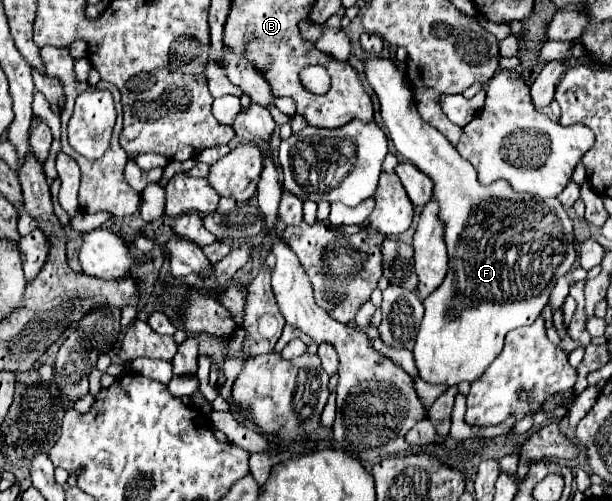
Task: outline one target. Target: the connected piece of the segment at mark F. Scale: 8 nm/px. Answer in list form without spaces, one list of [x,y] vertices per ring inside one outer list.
[[[373,56],[363,60],[365,80],[379,98],[381,118],[389,130],[389,136],[397,152],[425,172],[435,188],[433,194],[441,206],[439,218],[445,224],[445,244],[449,252],[449,270],[441,286],[423,300],[425,316],[415,340],[413,356],[419,378],[429,384],[455,386],[463,380],[477,380],[489,368],[489,364],[503,350],[507,332],[533,324],[555,288],[559,276],[567,274],[577,258],[573,246],[573,224],[567,210],[557,198],[537,198],[531,194],[515,192],[505,180],[497,180],[489,186],[479,184],[475,168],[459,156],[449,140],[433,126],[429,126],[413,104],[413,94],[405,88],[405,72],[397,68],[397,62],[385,56]]]

